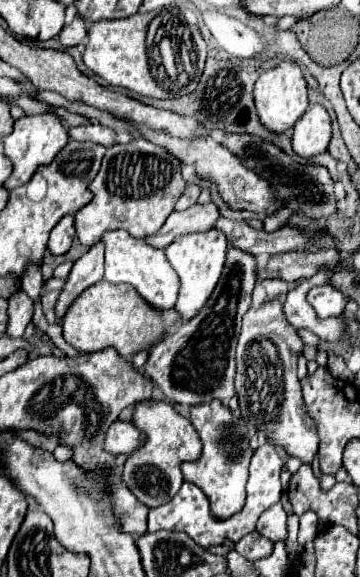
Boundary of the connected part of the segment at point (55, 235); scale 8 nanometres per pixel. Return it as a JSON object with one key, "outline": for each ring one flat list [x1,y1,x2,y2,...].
{"outline":[[66,215,62,217,62,221,52,229,50,233,50,241,48,241,48,249,54,255,64,255,76,235,76,227,74,227,74,215]]}

